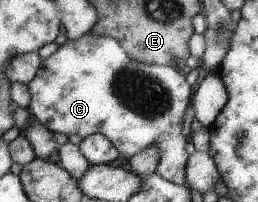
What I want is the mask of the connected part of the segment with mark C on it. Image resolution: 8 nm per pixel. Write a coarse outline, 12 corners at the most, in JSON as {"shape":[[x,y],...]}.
{"shape":[[116,38],[66,40],[27,83],[52,133],[103,135],[186,186],[192,89]]}

